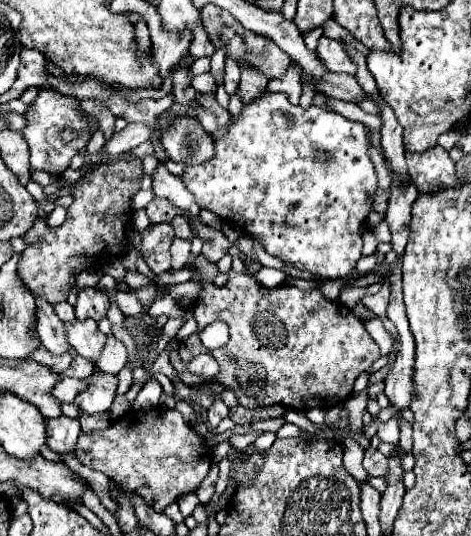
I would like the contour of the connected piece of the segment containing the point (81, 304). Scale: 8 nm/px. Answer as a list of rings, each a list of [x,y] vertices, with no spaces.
[[[81,288],[79,296],[77,296],[77,304],[75,304],[75,316],[79,320],[83,320],[83,318],[101,320],[107,316],[109,306],[111,306],[111,302],[103,290]]]

